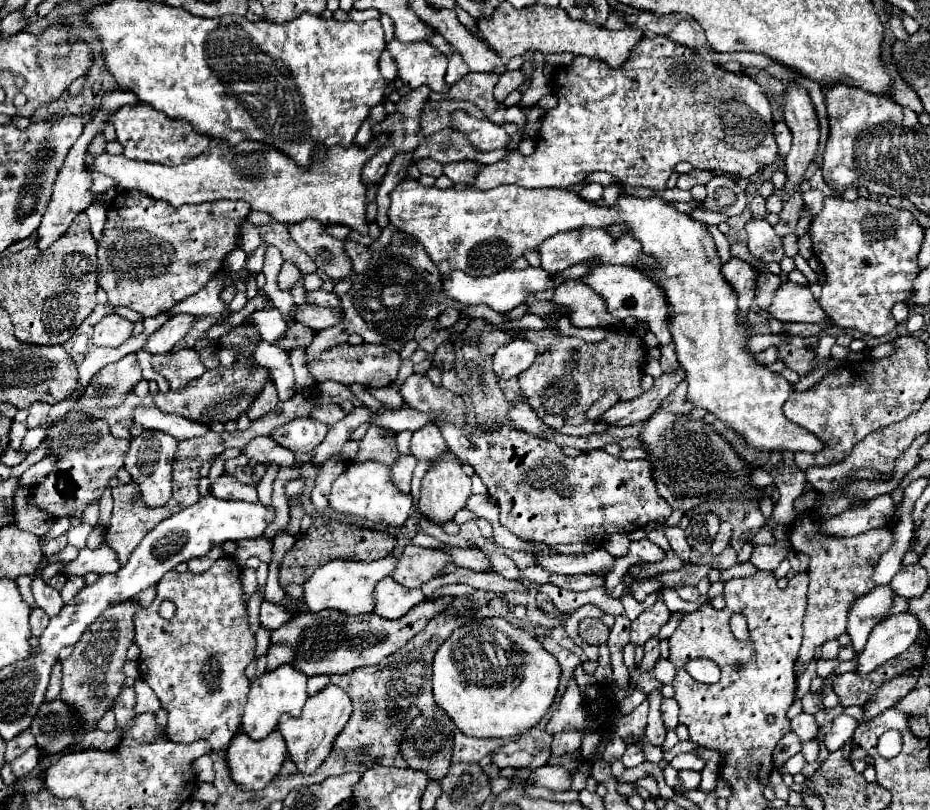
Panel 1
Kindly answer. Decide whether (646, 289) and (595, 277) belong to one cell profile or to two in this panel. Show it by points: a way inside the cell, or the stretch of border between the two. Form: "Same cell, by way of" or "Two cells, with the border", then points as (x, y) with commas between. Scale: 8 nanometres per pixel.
Same cell, by way of (627, 278)

